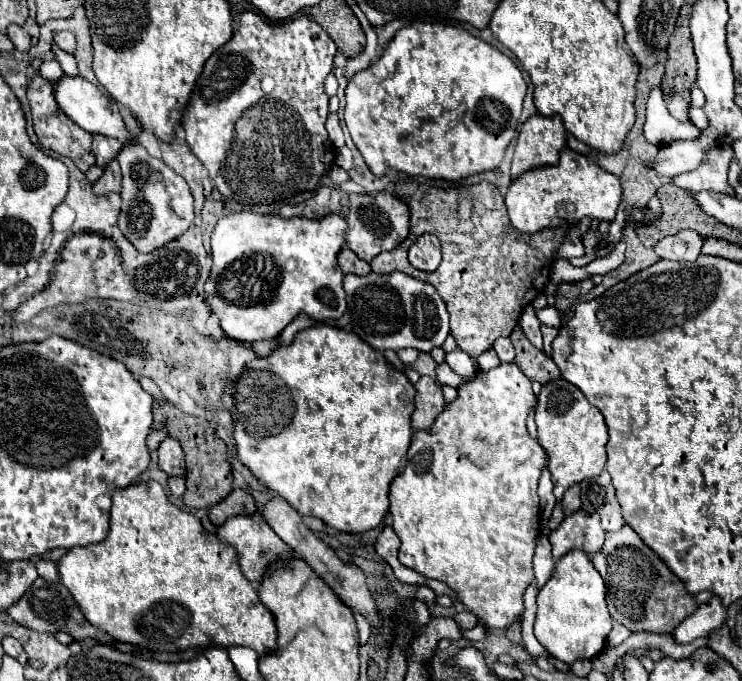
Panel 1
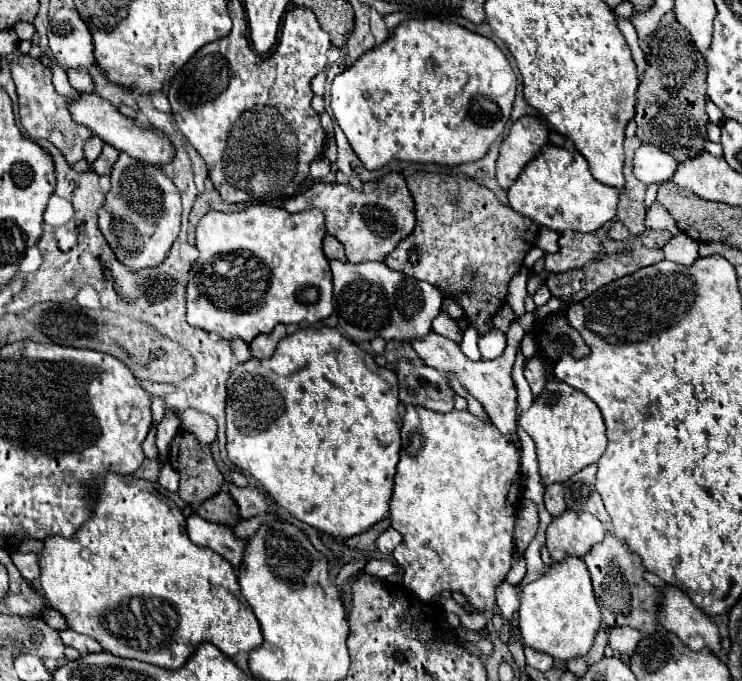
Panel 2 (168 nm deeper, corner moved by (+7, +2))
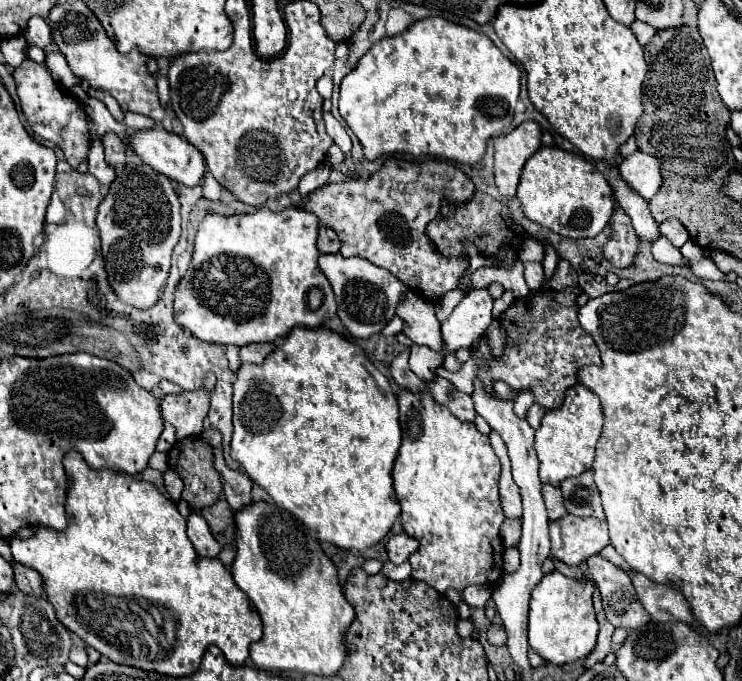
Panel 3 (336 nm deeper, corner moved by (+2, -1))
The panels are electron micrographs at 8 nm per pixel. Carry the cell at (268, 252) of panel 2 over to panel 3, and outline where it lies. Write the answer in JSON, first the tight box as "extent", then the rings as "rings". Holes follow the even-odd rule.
{"extent":[175,207,337,345],"rings":[[[287,207],[279,213],[257,209],[251,215],[207,215],[197,229],[193,259],[185,277],[175,289],[175,321],[193,337],[217,345],[275,343],[293,327],[319,327],[335,317],[337,305],[327,277],[317,269],[317,217],[301,207]]]}

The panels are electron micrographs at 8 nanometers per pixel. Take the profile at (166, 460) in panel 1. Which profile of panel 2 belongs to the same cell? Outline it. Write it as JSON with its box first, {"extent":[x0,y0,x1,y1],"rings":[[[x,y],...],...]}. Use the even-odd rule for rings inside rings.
{"extent":[156,410,180,466],"rings":[[[166,410],[162,422],[158,424],[158,434],[156,434],[156,446],[158,446],[158,462],[164,466],[168,464],[168,448],[170,448],[170,442],[174,440],[176,432],[180,430],[180,420],[170,412]]]}

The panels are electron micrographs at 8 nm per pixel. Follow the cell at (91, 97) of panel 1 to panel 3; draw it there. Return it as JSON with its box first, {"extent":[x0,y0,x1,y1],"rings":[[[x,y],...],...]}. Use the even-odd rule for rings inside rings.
{"extent":[131,127,205,187],"rings":[[[155,127],[155,129],[145,129],[145,131],[137,131],[133,137],[131,137],[131,149],[137,157],[141,157],[147,165],[151,165],[155,171],[163,173],[165,177],[169,179],[175,179],[179,181],[181,185],[187,185],[187,187],[195,187],[195,185],[201,185],[203,181],[203,175],[205,175],[205,157],[203,153],[191,145],[185,137],[181,135],[175,135],[175,133],[169,133],[165,131],[163,127]]]}

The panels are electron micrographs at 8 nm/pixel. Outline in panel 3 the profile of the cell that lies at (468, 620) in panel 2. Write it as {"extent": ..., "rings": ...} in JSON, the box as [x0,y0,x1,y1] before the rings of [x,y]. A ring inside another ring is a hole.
{"extent":[487,623,507,645],"rings":[[[493,623],[493,625],[489,627],[489,631],[487,631],[487,639],[489,639],[489,643],[493,643],[493,645],[505,645],[505,643],[507,643],[507,631],[505,631],[505,627]]]}

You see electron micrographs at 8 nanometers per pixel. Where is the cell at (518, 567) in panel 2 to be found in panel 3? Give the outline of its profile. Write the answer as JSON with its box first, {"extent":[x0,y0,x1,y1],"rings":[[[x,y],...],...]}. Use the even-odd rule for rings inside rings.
{"extent":[503,547,519,573],"rings":[[[507,547],[503,551],[503,563],[505,563],[505,573],[513,573],[519,567],[519,549],[517,547]]]}

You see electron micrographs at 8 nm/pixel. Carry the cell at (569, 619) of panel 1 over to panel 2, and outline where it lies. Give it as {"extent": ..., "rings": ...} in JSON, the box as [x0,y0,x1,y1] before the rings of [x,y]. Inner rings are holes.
{"extent":[520,556,600,660],"rings":[[[578,556],[554,562],[548,572],[522,590],[520,632],[524,644],[550,654],[558,660],[570,660],[590,652],[600,630],[600,612],[592,590],[590,574]]]}

